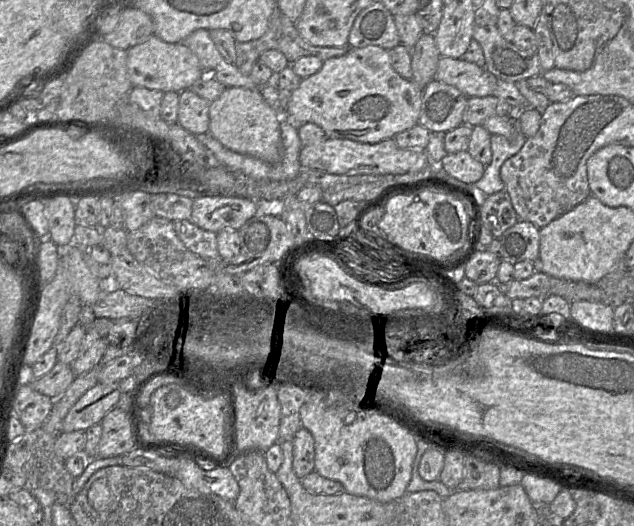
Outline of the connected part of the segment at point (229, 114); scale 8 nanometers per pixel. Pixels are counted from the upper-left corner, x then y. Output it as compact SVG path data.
M227 87L209 104L209 134L228 149L277 163L282 158L281 112L263 98L260 88Z

